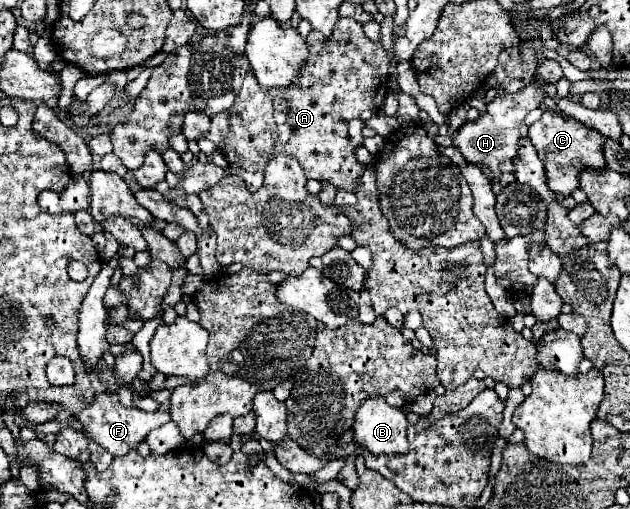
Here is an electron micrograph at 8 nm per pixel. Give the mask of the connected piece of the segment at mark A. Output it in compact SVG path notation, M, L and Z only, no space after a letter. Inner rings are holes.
M341 18L335 28L341 28L341 38L323 38L321 32L307 36L309 58L295 84L283 90L261 90L255 76L247 74L233 106L211 116L207 138L227 158L231 174L245 180L249 192L261 188L263 168L277 154L295 156L308 179L329 180L337 188L355 192L363 166L355 160L347 124L353 118L367 120L381 112L393 62L381 40L367 40L357 20Z

